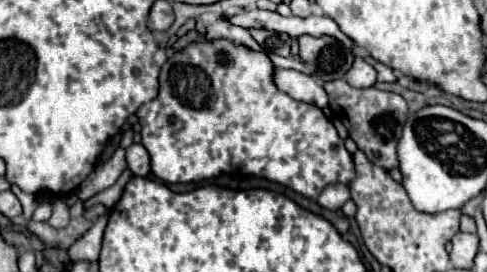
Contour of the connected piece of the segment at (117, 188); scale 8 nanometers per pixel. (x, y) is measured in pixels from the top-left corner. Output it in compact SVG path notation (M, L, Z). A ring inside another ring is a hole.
M124 170L124 172L120 174L120 178L118 178L110 188L106 188L106 190L102 190L100 194L92 196L88 202L84 202L84 206L104 204L106 208L112 208L112 206L120 200L120 196L122 196L122 192L124 192L124 186L128 184L128 180L130 180L130 178L132 178L132 172L130 172L130 170Z

